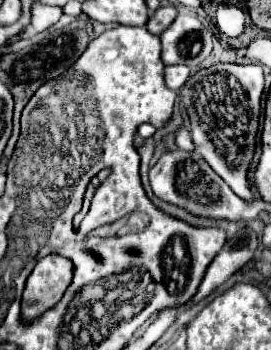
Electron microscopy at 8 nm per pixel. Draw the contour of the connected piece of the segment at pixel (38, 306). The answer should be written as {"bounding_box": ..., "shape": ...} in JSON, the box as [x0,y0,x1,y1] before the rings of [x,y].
{"bounding_box":[21,255,73,325],"shape":[[[61,255],[43,257],[27,279],[23,301],[21,301],[21,321],[29,325],[41,313],[57,305],[65,289],[73,279],[73,263]]]}

